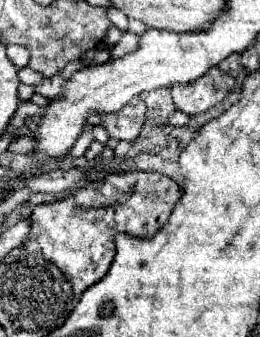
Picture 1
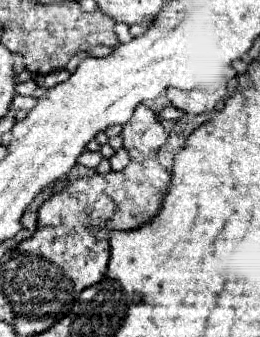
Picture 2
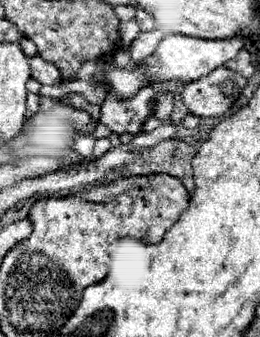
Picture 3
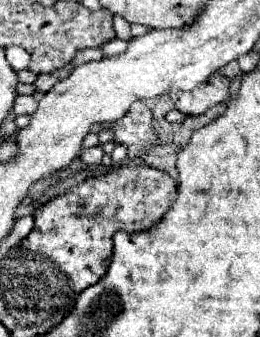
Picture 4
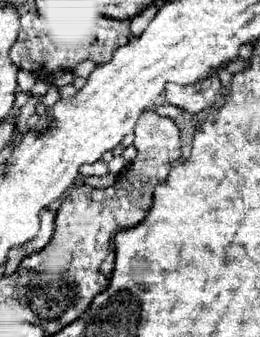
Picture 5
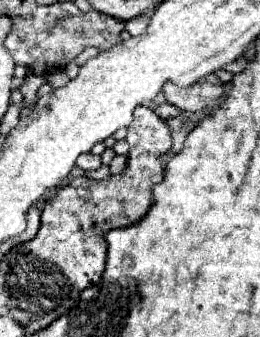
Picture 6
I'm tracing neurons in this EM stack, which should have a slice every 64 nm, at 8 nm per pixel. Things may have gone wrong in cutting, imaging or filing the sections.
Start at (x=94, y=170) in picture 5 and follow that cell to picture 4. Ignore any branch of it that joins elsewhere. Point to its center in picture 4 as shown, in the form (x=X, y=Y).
(x=91, y=157)

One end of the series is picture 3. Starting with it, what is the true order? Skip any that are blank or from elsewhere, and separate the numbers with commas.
3, 1, 4, 2, 6, 5

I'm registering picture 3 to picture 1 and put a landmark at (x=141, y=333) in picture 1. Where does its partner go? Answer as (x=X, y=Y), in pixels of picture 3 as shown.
(x=141, y=334)

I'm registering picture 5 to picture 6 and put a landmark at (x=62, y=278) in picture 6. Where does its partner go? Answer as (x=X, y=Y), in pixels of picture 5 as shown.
(x=73, y=284)

